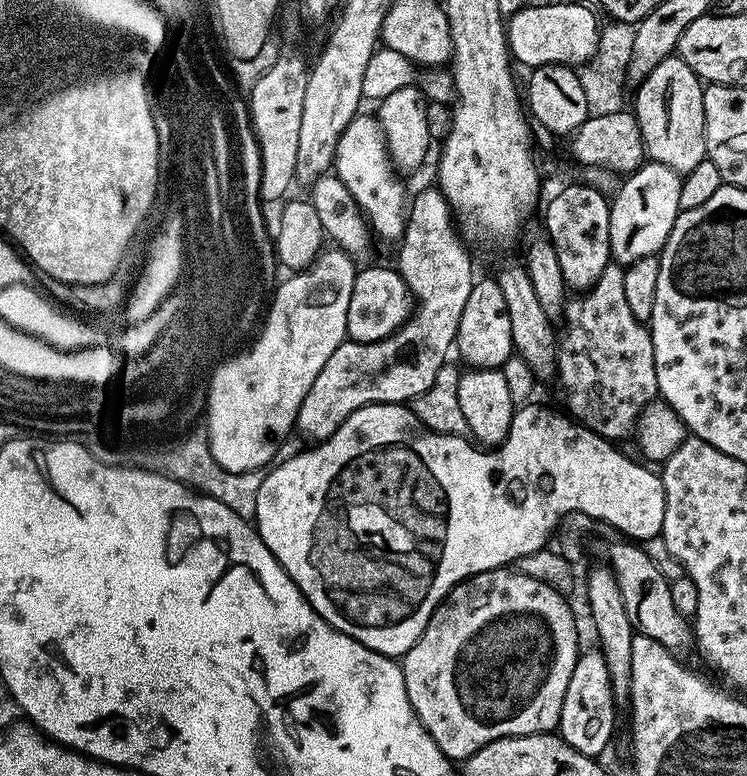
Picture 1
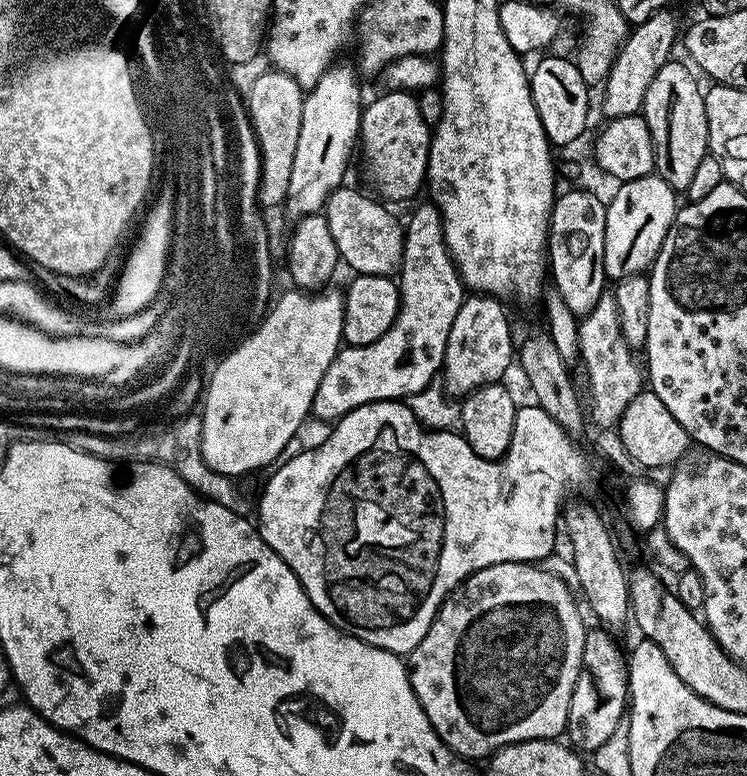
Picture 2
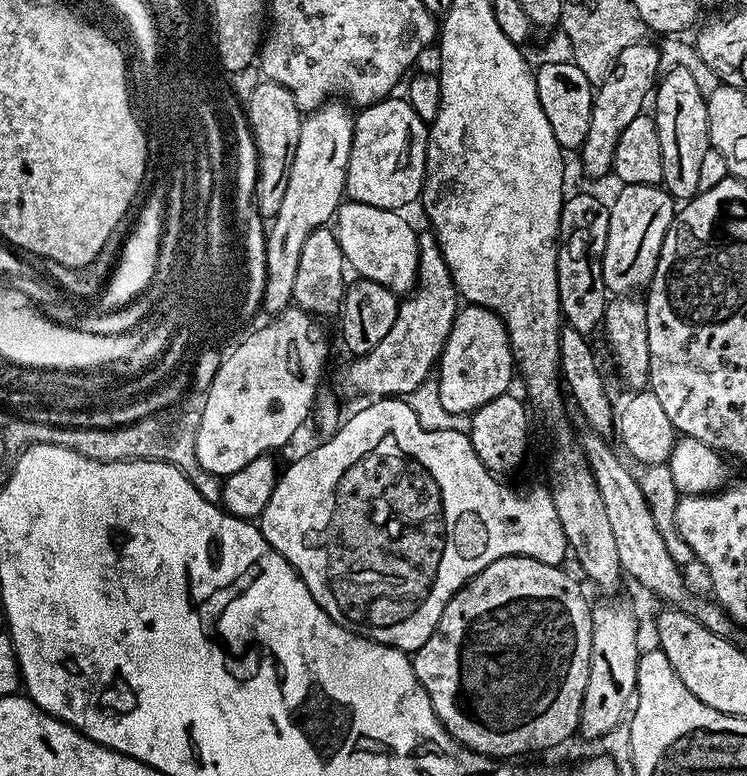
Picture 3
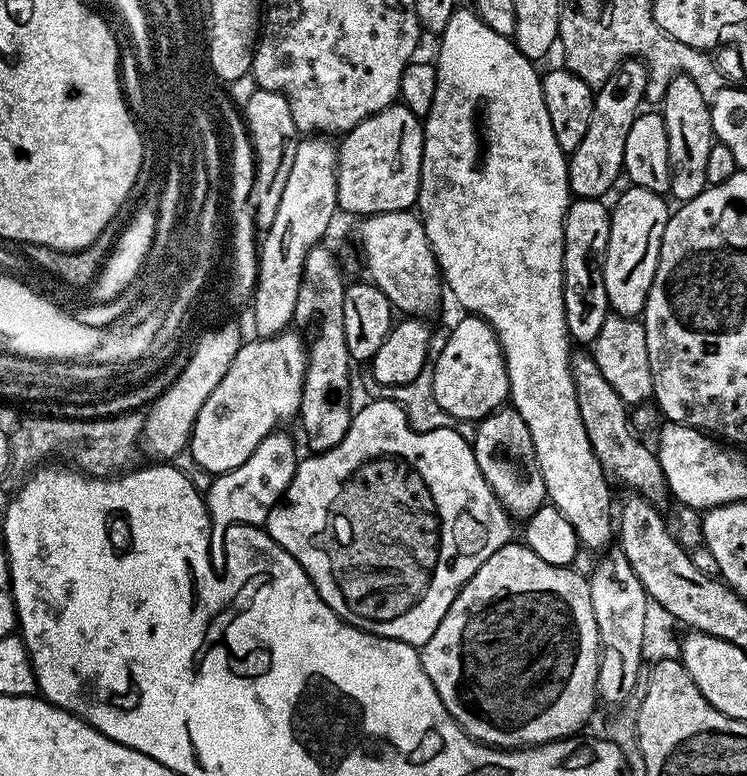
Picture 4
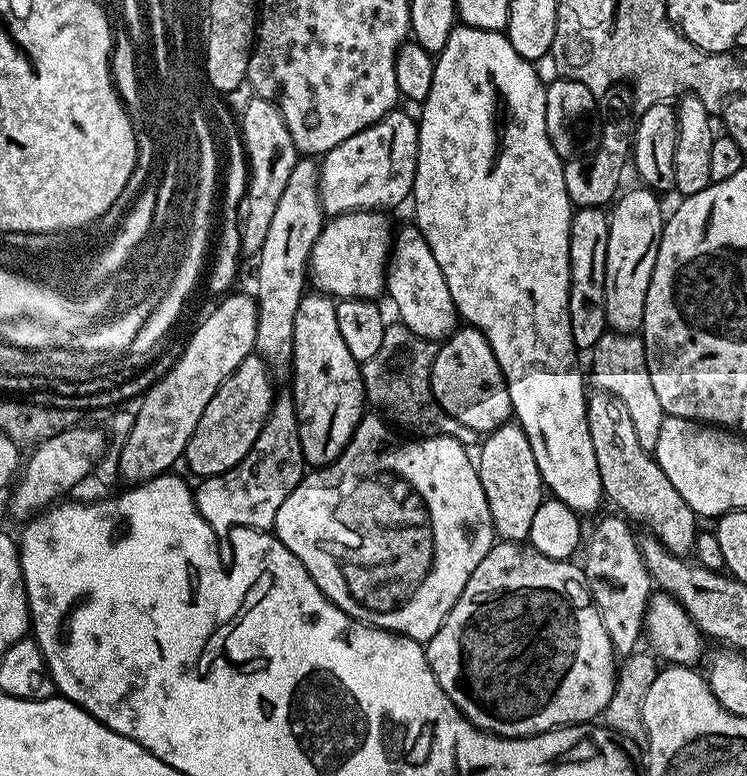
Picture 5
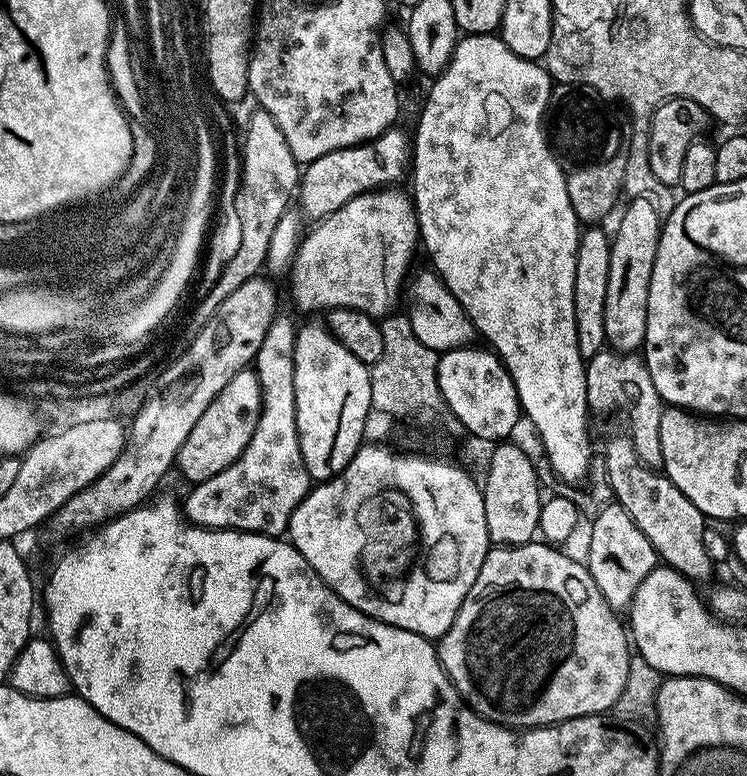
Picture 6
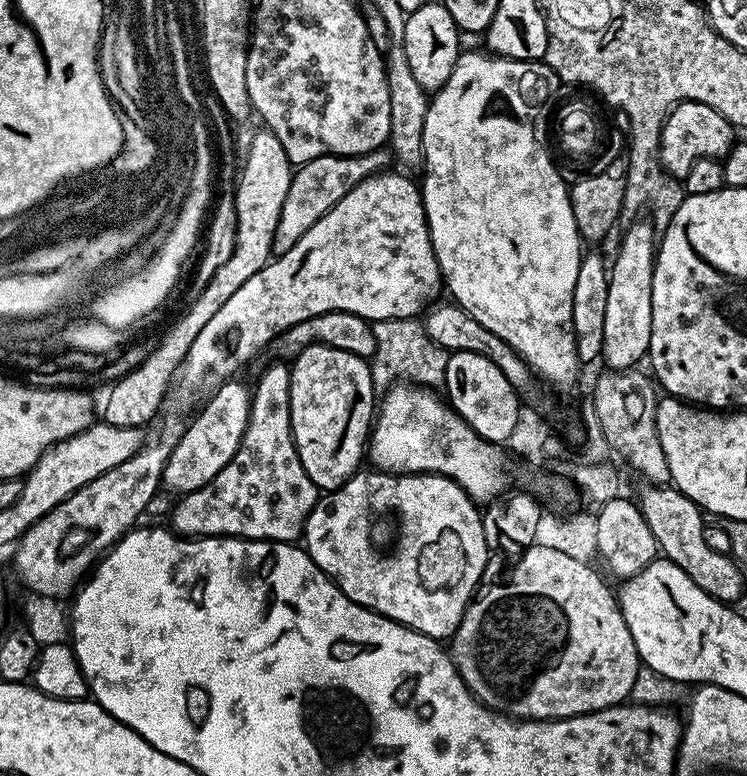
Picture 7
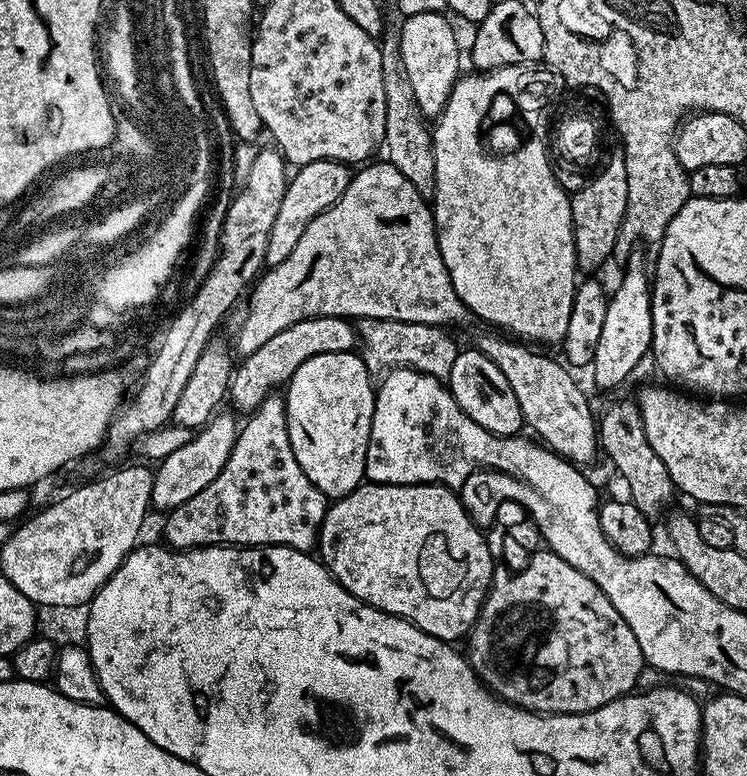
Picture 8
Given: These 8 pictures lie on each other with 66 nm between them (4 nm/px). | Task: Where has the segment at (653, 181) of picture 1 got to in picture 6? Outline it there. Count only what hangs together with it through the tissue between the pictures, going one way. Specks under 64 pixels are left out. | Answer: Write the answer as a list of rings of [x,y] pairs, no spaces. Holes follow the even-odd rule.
[[[629,199],[623,208],[616,236],[614,232],[610,240],[610,278],[606,282],[606,344],[617,352],[635,353],[646,338],[650,274],[660,241],[662,219],[655,212],[655,206],[646,200]]]

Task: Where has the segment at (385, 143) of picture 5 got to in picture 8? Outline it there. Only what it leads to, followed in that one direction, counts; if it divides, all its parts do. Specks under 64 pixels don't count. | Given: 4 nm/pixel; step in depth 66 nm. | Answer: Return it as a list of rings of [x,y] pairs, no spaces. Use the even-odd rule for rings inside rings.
[[[319,160],[301,164],[291,173],[286,186],[286,194],[282,194],[282,206],[278,206],[274,226],[270,229],[270,238],[266,241],[264,263],[268,268],[278,266],[282,262],[286,262],[286,258],[290,258],[290,254],[294,250],[294,246],[298,246],[298,238],[302,238],[306,226],[310,226],[310,222],[314,222],[314,218],[318,218],[318,214],[322,214],[330,206],[334,206],[334,202],[338,202],[338,198],[342,198],[353,175],[353,169],[349,165],[343,164],[341,160]]]

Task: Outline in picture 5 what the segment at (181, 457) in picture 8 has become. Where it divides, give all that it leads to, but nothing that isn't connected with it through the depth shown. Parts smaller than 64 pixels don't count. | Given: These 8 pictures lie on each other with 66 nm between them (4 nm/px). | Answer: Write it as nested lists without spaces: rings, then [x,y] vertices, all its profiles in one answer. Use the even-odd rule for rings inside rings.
[[[253,354],[243,362],[218,386],[214,398],[210,398],[210,406],[202,413],[202,419],[186,446],[182,460],[188,463],[190,471],[196,478],[217,476],[230,470],[254,446],[254,438],[262,430],[262,426],[272,413],[272,376],[269,365],[263,356]]]

